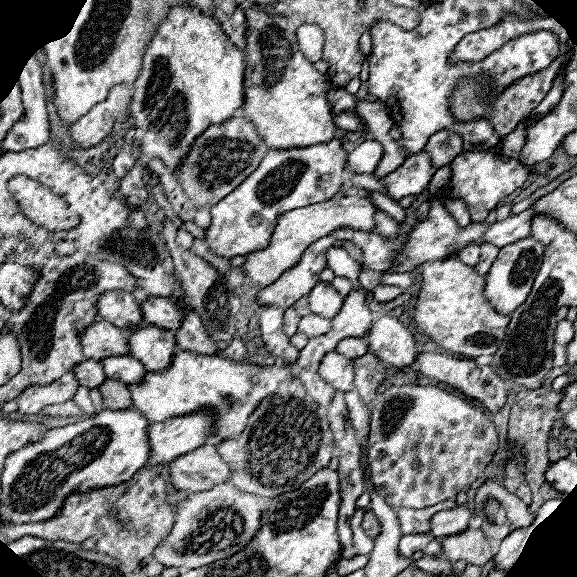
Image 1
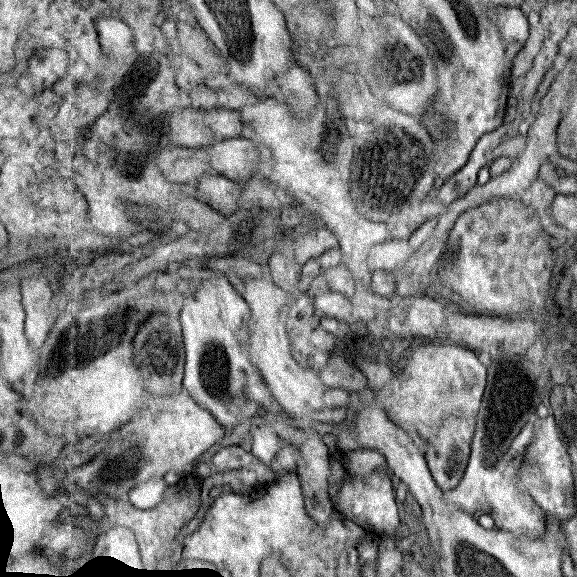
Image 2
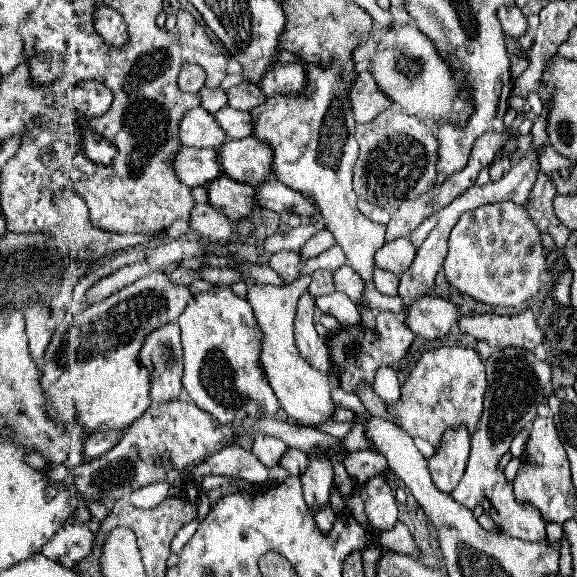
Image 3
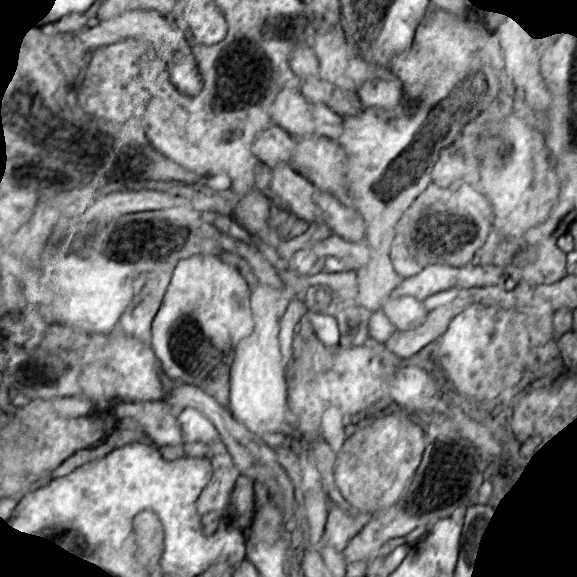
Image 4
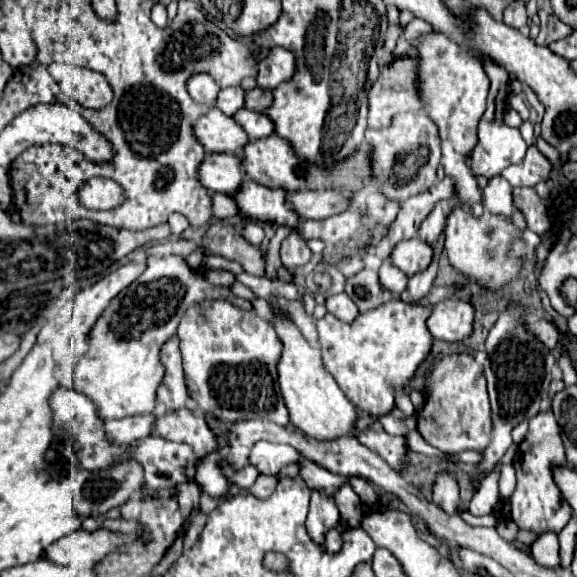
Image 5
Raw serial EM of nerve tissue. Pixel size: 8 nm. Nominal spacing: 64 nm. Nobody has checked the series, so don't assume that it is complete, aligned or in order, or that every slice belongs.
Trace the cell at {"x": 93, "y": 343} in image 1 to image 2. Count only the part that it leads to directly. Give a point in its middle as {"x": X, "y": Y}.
{"x": 188, "y": 129}

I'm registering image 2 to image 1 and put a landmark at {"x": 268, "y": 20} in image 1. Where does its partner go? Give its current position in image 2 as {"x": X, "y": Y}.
{"x": 99, "y": 480}

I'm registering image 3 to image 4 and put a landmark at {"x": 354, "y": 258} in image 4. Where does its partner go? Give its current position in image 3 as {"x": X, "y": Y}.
{"x": 332, "y": 231}

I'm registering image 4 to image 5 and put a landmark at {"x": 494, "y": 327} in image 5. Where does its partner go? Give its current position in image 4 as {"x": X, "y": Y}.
{"x": 452, "y": 419}

